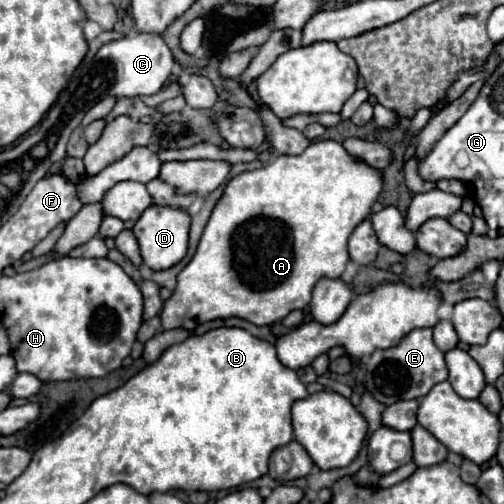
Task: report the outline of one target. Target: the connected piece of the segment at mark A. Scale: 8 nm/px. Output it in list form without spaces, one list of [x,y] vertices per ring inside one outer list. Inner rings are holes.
[[[333,140],[313,142],[303,154],[277,156],[277,160],[259,170],[239,174],[227,184],[225,194],[217,202],[195,256],[179,272],[177,288],[173,296],[165,300],[159,314],[159,330],[177,328],[179,316],[189,316],[195,324],[237,316],[255,326],[269,326],[293,310],[303,310],[311,300],[317,280],[339,278],[345,272],[349,262],[349,234],[369,216],[379,192],[381,174],[349,156],[345,148]]]

